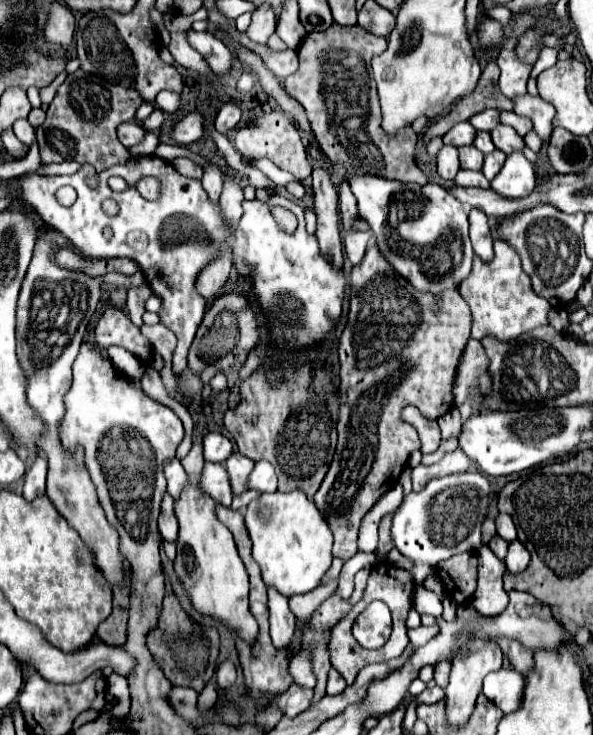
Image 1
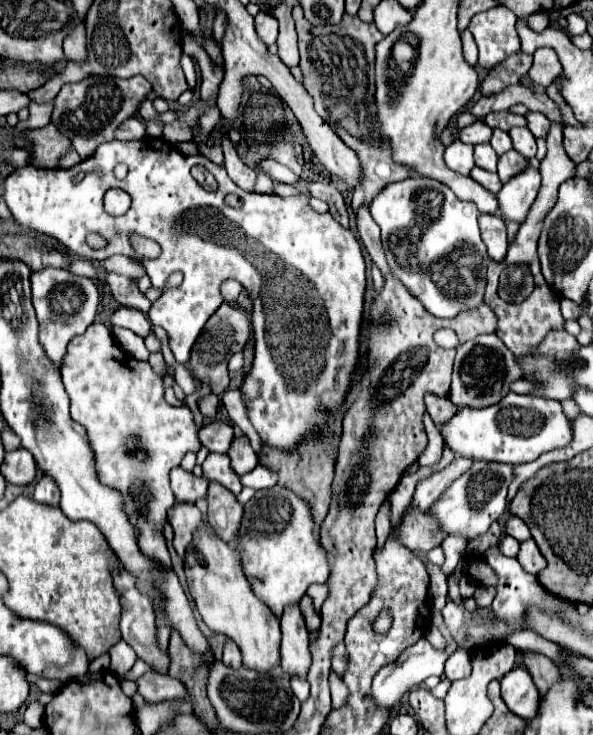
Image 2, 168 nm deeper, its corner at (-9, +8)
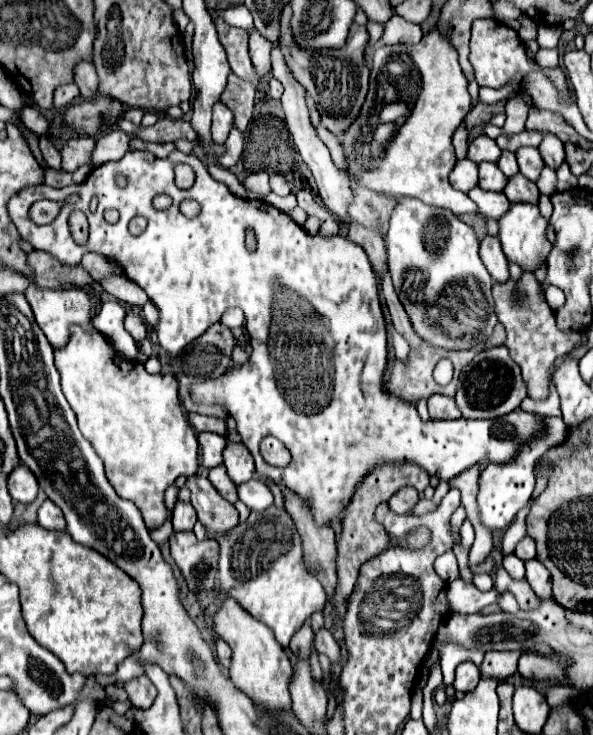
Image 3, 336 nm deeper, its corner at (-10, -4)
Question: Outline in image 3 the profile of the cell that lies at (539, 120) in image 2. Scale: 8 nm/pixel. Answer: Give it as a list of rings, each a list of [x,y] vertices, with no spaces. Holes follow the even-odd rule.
[[[548,132],[544,134],[544,140],[542,140],[542,144],[538,146],[538,150],[540,150],[540,154],[542,154],[546,166],[552,168],[552,170],[560,168],[560,164],[562,164],[564,158],[566,158],[564,144],[562,144],[556,136],[552,136],[552,134],[548,134]]]

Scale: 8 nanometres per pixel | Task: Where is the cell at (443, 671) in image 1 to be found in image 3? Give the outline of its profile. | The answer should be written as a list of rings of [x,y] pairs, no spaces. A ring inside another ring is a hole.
[[[462,662],[456,668],[456,680],[454,680],[454,690],[458,692],[472,692],[476,684],[480,682],[480,670],[474,662]]]

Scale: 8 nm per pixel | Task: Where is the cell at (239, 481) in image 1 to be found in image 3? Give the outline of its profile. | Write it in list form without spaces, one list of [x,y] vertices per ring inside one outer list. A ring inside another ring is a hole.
[[[228,442],[222,456],[228,476],[232,478],[234,484],[242,484],[254,478],[254,460],[242,442]]]

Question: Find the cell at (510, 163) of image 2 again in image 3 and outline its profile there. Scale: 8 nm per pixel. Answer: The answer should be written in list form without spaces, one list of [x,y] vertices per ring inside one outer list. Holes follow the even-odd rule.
[[[516,174],[508,180],[508,186],[504,188],[504,194],[512,204],[518,204],[518,202],[538,204],[538,198],[540,198],[540,192],[538,192],[536,184],[532,180],[524,178],[522,174]]]

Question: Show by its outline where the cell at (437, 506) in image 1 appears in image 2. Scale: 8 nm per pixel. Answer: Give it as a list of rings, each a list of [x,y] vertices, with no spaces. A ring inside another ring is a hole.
[[[473,462],[473,466],[459,476],[447,492],[429,508],[429,516],[437,518],[439,530],[445,536],[461,536],[471,542],[477,536],[485,534],[507,508],[507,486],[511,482],[511,466],[509,464],[491,464],[491,462]]]

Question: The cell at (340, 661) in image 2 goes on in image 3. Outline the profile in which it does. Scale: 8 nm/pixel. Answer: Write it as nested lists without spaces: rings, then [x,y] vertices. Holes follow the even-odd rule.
[[[320,628],[314,636],[314,648],[320,652],[320,654],[326,654],[332,662],[338,662],[340,658],[340,646],[336,644],[334,636],[330,634],[330,630],[326,628]]]

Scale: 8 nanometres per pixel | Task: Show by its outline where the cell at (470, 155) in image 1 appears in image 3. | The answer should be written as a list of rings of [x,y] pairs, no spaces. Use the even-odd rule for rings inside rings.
[[[492,162],[480,164],[480,188],[490,192],[502,192],[506,188],[508,178],[500,172],[500,168]]]

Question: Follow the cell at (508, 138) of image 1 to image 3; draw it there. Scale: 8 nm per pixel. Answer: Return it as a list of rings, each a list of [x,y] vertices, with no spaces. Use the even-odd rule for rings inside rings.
[[[520,148],[516,152],[516,158],[518,158],[518,166],[520,166],[520,172],[528,178],[528,180],[538,180],[540,178],[540,172],[544,168],[544,160],[538,152],[538,148]]]

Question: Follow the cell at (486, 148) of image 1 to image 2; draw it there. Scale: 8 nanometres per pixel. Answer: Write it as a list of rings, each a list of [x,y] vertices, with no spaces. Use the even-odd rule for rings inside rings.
[[[495,128],[495,130],[493,130],[493,136],[491,136],[491,146],[493,146],[493,150],[495,150],[499,156],[501,156],[501,154],[505,154],[507,150],[511,150],[511,148],[513,148],[509,134],[507,134],[507,132],[503,132],[503,130],[499,130],[499,128]]]

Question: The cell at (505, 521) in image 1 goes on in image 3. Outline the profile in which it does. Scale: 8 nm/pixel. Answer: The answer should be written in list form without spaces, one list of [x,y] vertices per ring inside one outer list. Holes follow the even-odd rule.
[[[528,536],[522,540],[522,542],[518,542],[518,546],[516,546],[516,556],[520,558],[520,560],[532,560],[532,558],[536,558],[536,546],[534,546],[534,540],[530,540]]]

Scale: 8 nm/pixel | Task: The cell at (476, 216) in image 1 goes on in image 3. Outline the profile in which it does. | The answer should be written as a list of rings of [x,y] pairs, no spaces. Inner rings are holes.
[[[486,236],[480,242],[480,258],[484,266],[488,268],[494,282],[506,282],[510,278],[508,274],[508,260],[500,248],[500,240],[494,236]]]

